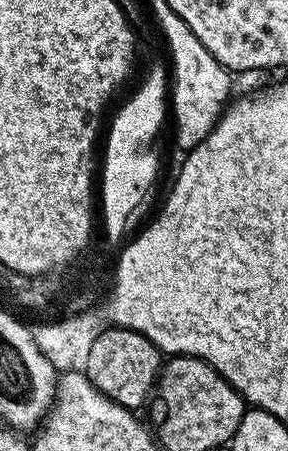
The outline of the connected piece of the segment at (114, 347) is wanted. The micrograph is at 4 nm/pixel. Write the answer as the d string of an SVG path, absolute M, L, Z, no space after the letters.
M113 325L93 342L84 366L88 381L112 401L122 407L138 409L151 398L159 374L164 366L163 352L139 331Z

